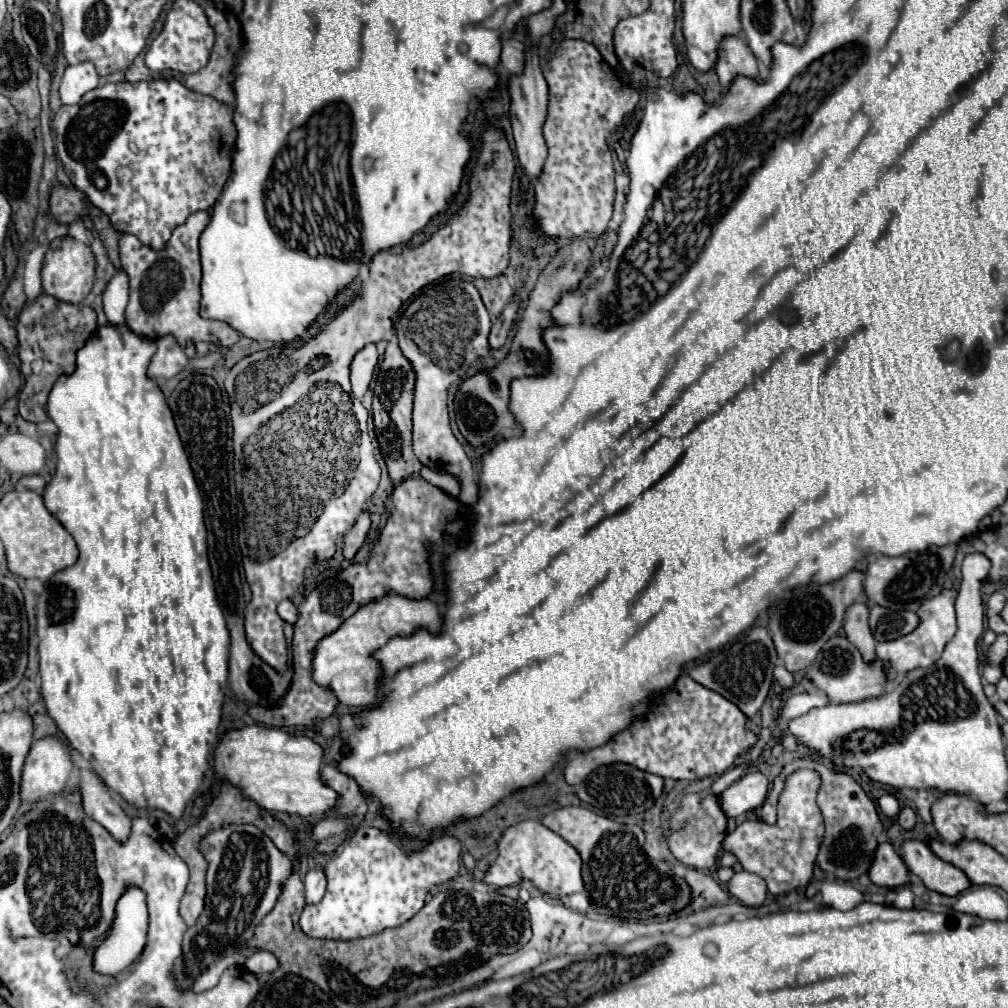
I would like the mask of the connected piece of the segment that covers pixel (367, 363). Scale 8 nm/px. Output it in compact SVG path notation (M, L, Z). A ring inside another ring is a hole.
M368 344L364 346L360 352L356 352L356 356L352 358L350 364L350 382L352 382L352 392L354 396L360 400L364 390L368 388L368 382L372 378L372 372L376 368L378 362L378 352L376 352L376 344Z

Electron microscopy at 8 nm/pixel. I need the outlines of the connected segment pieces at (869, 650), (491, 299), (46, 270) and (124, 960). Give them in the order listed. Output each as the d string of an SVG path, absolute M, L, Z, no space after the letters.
M854 602L848 606L844 616L844 632L846 638L862 652L864 660L874 660L874 638L868 628L868 608L864 602Z
M494 276L494 278L474 278L472 284L478 288L484 306L488 308L488 312L492 316L498 316L502 312L502 308L510 302L512 296L512 286L508 284L506 276Z
M64 236L64 238L56 238L44 256L44 264L42 264L42 288L46 294L54 296L56 300L62 302L82 302L90 290L92 290L92 278L94 278L94 254L90 250L90 246Z
M126 886L122 896L116 902L114 910L114 920L110 926L110 932L102 940L102 944L94 950L94 970L98 974L108 974L116 976L124 972L144 950L146 944L146 932L148 932L148 906L146 906L146 894L138 886Z

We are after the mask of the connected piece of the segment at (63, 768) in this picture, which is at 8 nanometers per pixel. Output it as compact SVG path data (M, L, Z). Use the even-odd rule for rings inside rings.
M56 736L36 740L22 772L22 800L36 802L46 794L60 794L72 772L72 756Z

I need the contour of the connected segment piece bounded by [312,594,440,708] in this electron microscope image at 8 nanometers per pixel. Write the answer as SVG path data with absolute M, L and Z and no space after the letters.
M386 594L378 600L370 600L360 606L348 620L340 624L340 628L328 636L324 636L316 648L312 658L312 680L334 692L340 704L362 708L370 706L378 700L378 680L382 678L380 664L370 658L370 654L384 646L392 636L408 636L418 628L426 628L434 634L440 632L440 612L430 600L412 600L400 594Z

